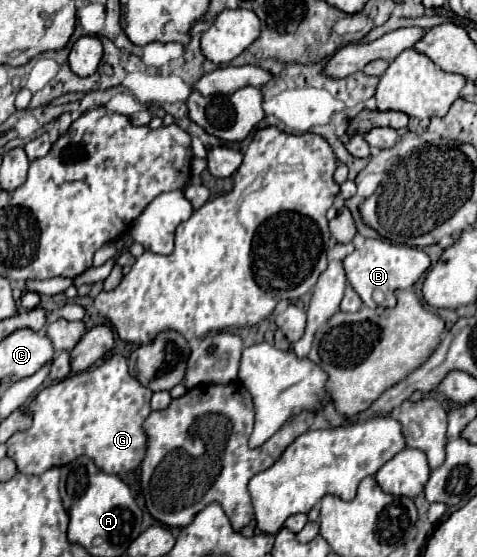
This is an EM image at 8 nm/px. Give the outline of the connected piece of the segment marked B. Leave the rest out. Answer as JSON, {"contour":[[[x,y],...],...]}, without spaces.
{"contour":[[[367,238],[365,244],[349,254],[345,258],[345,274],[349,284],[355,288],[355,292],[361,296],[363,304],[369,308],[393,308],[397,304],[397,290],[407,290],[411,288],[423,272],[429,270],[431,258],[421,250],[421,248],[411,248],[411,246],[401,246],[401,244],[389,244],[383,240],[373,240]]]}

